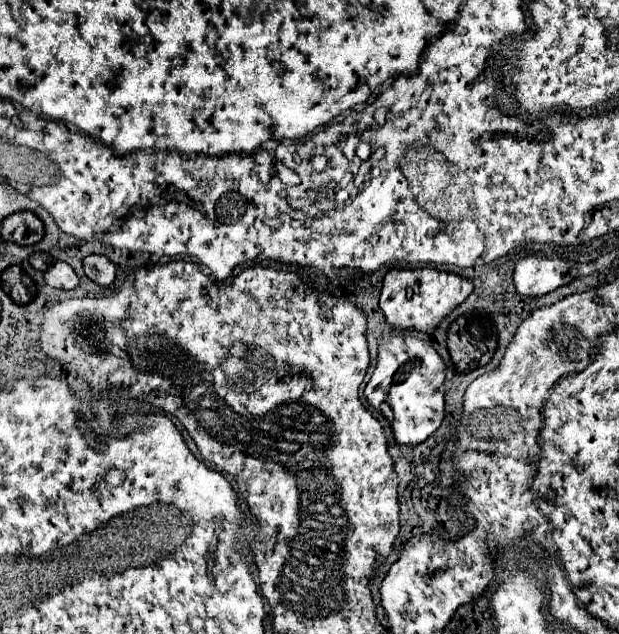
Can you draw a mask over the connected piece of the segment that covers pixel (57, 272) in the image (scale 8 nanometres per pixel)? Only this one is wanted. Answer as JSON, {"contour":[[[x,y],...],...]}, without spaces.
{"contour":[[[62,261],[52,263],[44,271],[44,281],[46,281],[46,285],[58,287],[58,289],[74,289],[74,287],[80,285],[80,279],[74,273],[74,269],[68,263],[62,263]]]}

